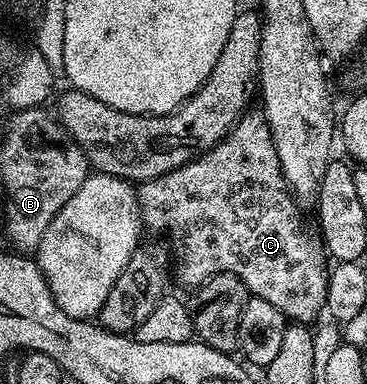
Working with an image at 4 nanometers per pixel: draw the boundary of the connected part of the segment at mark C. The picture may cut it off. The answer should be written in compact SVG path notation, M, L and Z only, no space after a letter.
M246 111L210 152L204 152L159 178L144 181L136 189L139 219L148 231L150 228L169 236L173 243L171 272L176 283L178 280L183 287L196 290L215 274L235 274L250 296L271 302L275 310L285 315L286 321L309 326L318 319L316 316L320 312L326 311L330 275L330 269L325 268L327 253L320 239L305 229L301 221L302 209L293 199L279 166L269 124L260 111L253 111Z

